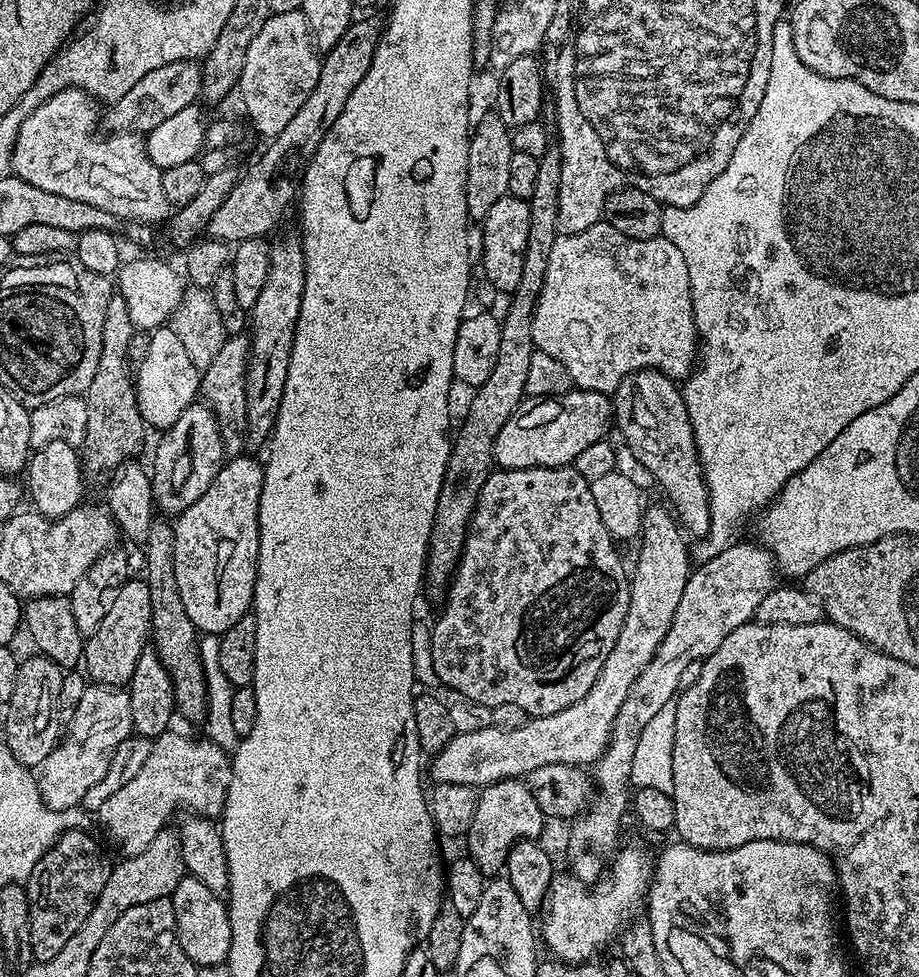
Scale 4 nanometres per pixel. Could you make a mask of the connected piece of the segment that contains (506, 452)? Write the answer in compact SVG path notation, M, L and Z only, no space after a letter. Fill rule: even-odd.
M585 388L564 392L561 396L540 398L528 409L518 410L498 430L492 459L500 468L562 468L575 465L578 454L587 450L592 443L605 439L614 424L612 401L605 393L591 392Z

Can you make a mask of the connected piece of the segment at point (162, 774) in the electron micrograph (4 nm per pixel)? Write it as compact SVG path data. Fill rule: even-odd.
M169 730L155 737L145 765L117 793L112 794L96 813L107 838L121 851L123 857L146 850L157 834L167 827L168 818L178 808L188 808L184 810L205 818L216 818L223 813L232 777L232 761L229 753L223 748L219 748L207 738L199 739L188 738L176 733L175 730Z

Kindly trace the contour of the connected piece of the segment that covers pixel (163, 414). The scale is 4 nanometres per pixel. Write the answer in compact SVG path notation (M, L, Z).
M161 326L151 337L150 350L146 350L146 358L138 362L140 369L134 372L136 401L145 425L152 427L153 424L157 430L163 430L178 422L180 415L197 399L202 372L190 362L190 354L186 354L178 334L174 334L171 327Z

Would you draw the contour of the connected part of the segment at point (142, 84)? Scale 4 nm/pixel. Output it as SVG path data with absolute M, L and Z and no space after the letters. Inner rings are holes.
M179 60L170 62L158 70L150 70L146 78L138 78L118 102L107 105L102 112L102 128L105 133L110 132L135 132L147 134L178 114L178 110L186 110L186 106L197 103L201 99L202 89L200 87L201 65L195 60Z

